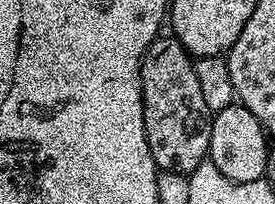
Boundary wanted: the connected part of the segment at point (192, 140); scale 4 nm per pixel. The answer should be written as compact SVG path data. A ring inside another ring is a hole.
M159 36L146 49L146 55L142 57L142 103L144 104L144 132L148 136L148 148L152 152L152 160L158 165L159 171L189 176L208 158L212 140L210 123L212 112L208 104L204 104L204 96L200 93L194 58L180 45L177 38Z

